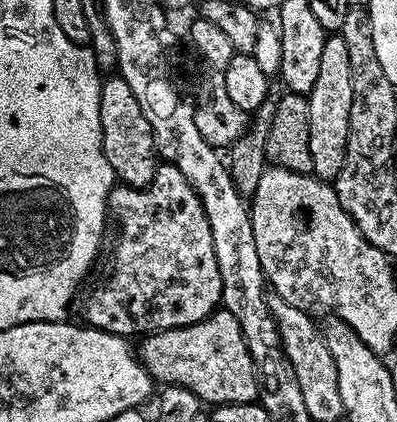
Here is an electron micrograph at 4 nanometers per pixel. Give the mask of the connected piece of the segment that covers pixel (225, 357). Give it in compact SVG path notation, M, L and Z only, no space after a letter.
M218 310L191 326L150 332L140 344L141 365L158 385L183 386L209 406L252 404L258 399L256 362L235 314Z

